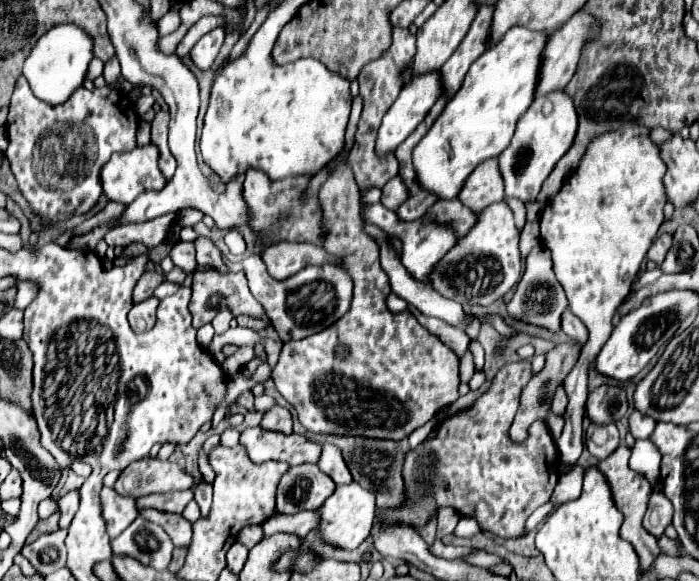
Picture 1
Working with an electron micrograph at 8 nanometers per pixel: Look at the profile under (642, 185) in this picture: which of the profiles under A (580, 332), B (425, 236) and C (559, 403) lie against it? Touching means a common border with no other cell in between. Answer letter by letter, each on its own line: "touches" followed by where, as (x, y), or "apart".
A: touches (582, 323)
B: apart
C: touches (567, 399)

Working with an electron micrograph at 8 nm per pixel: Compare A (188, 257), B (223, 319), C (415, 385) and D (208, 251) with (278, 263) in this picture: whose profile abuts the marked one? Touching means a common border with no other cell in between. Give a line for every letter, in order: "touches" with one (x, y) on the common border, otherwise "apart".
A: apart
B: apart
C: touches (331, 253)
D: apart

